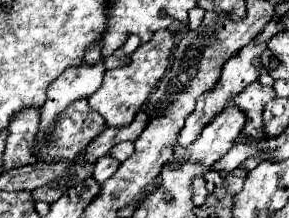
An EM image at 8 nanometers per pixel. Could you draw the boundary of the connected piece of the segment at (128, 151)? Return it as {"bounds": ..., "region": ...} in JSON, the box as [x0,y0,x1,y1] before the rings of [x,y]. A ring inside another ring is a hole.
{"bounds":[109,142,135,162],"region":[[[119,142],[119,144],[115,144],[115,146],[109,150],[109,154],[111,154],[115,160],[119,160],[119,162],[127,160],[133,152],[135,152],[133,142]]]}

